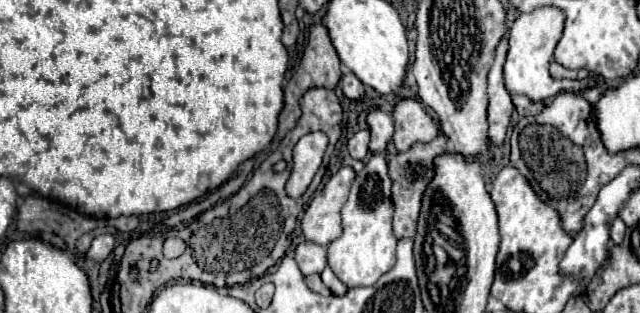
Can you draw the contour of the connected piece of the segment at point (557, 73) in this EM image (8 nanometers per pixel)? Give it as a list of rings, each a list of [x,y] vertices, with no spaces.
[[[553,61],[551,63],[551,75],[555,79],[585,79],[587,71],[573,71],[573,69],[567,69],[567,67],[559,65],[557,61]]]

